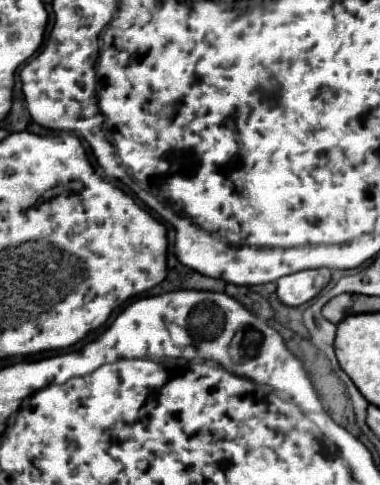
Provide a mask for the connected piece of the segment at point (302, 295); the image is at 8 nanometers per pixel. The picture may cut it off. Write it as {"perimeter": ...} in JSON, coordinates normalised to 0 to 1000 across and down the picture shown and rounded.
{"perimeter":[[[863,553],[800,557],[800,561],[779,561],[737,573],[726,606],[737,623],[747,623],[753,631],[789,631],[816,623],[826,610],[837,610],[863,581],[868,581]]]}

